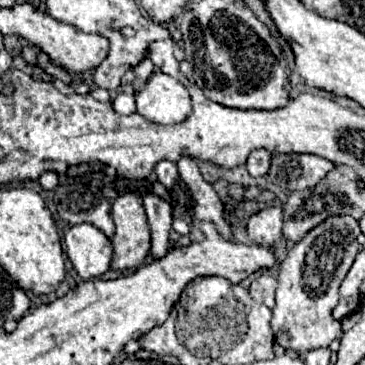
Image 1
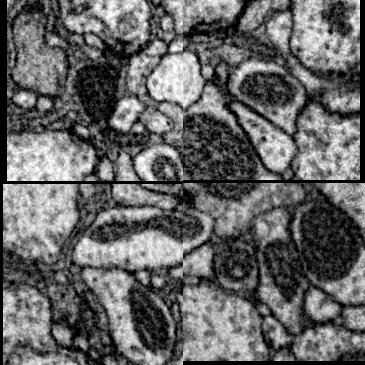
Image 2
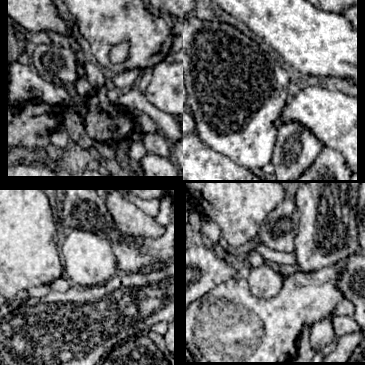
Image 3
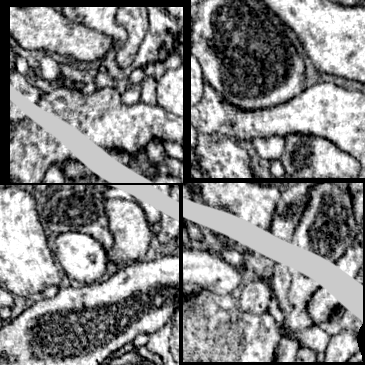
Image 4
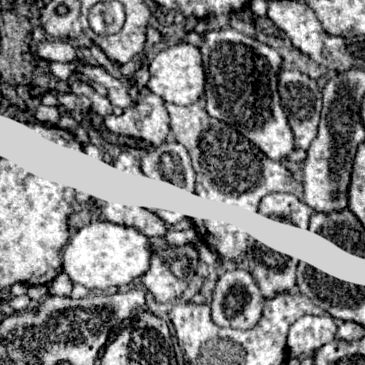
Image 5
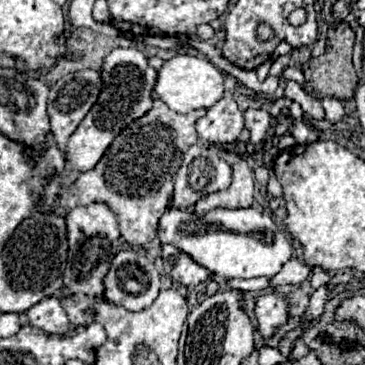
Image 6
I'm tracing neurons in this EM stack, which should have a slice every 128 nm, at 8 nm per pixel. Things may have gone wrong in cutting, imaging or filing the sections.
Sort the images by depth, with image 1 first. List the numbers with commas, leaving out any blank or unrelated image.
1, 4, 3, 5, 6, 2

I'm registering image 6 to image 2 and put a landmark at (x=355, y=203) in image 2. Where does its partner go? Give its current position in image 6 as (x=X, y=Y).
(x=10, y=207)

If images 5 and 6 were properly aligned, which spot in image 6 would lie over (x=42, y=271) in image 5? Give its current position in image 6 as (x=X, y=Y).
(x=316, y=261)

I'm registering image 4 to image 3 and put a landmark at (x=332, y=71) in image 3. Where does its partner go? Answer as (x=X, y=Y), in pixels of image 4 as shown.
(x=352, y=64)

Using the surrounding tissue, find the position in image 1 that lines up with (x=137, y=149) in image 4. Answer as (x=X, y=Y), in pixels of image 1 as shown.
(x=123, y=155)

